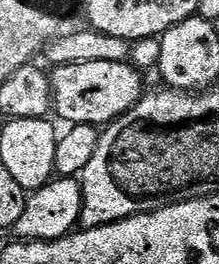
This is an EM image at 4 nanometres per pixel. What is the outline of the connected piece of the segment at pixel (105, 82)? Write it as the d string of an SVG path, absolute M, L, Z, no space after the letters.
M127 61L56 65L49 73L53 113L72 125L106 127L129 112L145 95L144 74Z

